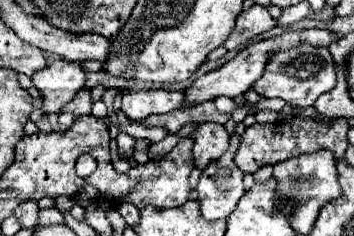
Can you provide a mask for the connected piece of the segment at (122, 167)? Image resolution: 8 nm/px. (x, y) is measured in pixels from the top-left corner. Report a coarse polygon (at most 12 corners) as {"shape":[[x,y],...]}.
{"shape":[[111,139],[111,160],[119,174],[127,173],[131,165],[118,157],[117,141]]}

